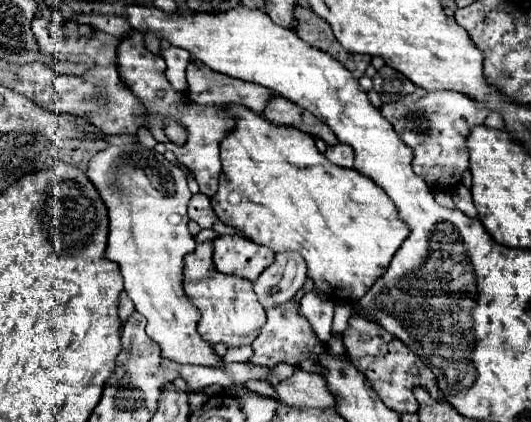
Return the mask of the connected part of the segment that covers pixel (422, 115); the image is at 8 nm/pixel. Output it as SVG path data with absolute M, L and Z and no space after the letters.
M417 89L399 101L383 103L381 113L389 119L397 135L401 135L401 139L413 149L413 171L423 177L429 187L447 189L459 185L463 173L469 169L469 151L465 141L471 129L485 121L489 109L461 93Z

